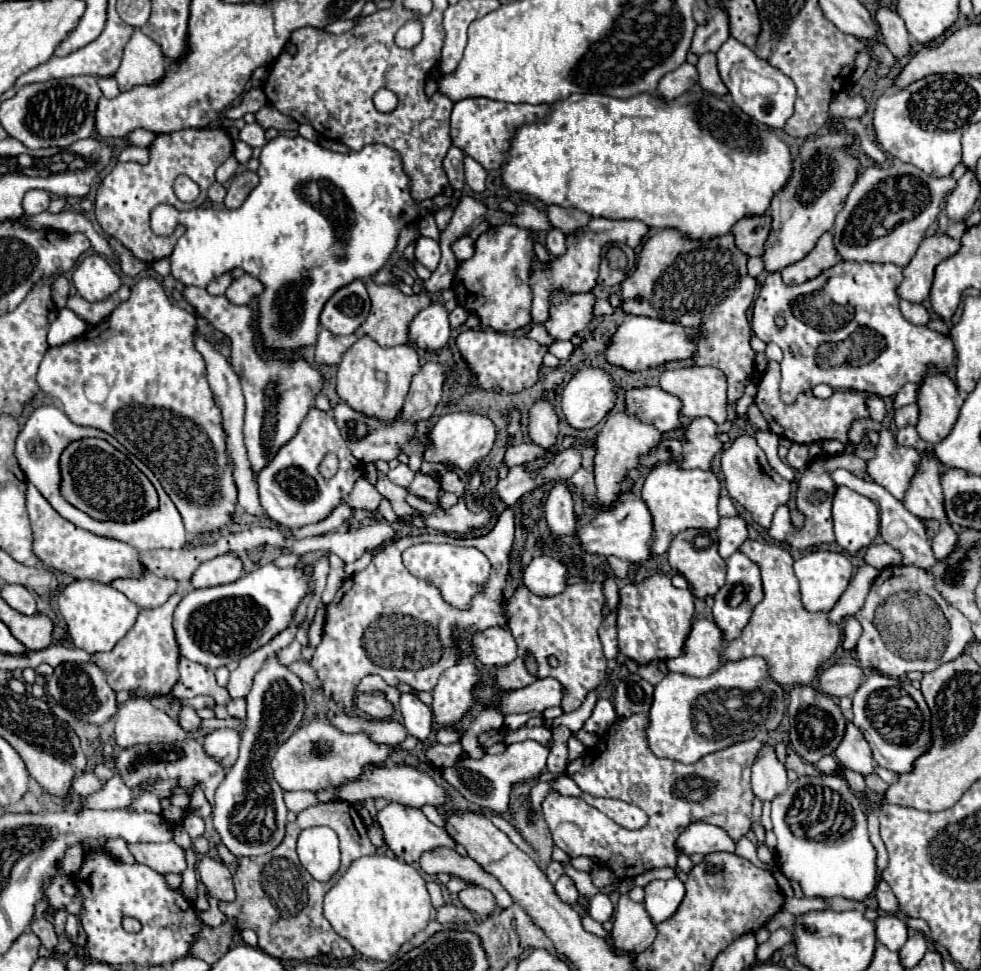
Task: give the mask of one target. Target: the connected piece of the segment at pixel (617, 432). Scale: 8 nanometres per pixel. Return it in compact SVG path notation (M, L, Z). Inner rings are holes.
M615 413L607 417L605 425L599 431L597 437L597 455L595 455L595 467L597 471L597 495L605 499L605 503L613 503L613 495L617 495L617 487L621 487L621 479L629 473L629 469L637 467L637 457L651 447L655 447L663 439L661 431L657 431L651 425L643 425L639 419L629 417L625 413Z

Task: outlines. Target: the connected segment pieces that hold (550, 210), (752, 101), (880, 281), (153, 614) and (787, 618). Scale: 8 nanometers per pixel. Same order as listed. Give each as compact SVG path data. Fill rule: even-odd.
M545 207L547 219L553 227L559 227L563 233L573 233L581 225L587 225L587 217L583 211L577 211L573 207Z
M729 37L715 55L717 55L719 75L729 89L733 103L741 107L747 115L757 119L759 123L773 129L783 129L785 121L793 113L793 103L795 103L793 81L787 75L783 75L779 69L771 67L767 61L755 57L755 53L749 47L737 43L737 39L733 37Z
M841 261L837 267L831 267L829 271L817 275L817 279L809 279L801 285L785 285L779 273L769 273L753 305L751 327L761 341L777 343L783 349L781 399L785 403L793 403L799 393L809 391L819 383L825 383L835 391L853 389L879 397L893 397L905 383L919 383L927 371L927 365L931 363L939 371L947 371L955 359L953 341L947 335L941 335L927 327L917 327L901 315L899 297L895 293L901 279L903 275L899 265L853 261ZM779 315L785 319L783 327L775 325L775 319Z
M171 595L167 599L167 603L157 609L141 609L137 623L109 653L93 655L93 663L97 663L107 673L109 685L115 691L131 689L131 691L141 691L141 695L169 693L171 687L177 683L179 649L175 643L175 633L173 633L171 621L173 621L173 609L177 607L179 601L181 601L179 595Z
M747 539L741 547L759 569L763 581L763 601L753 609L749 623L741 635L727 643L721 651L721 661L737 661L745 657L761 657L767 661L767 677L779 685L805 685L817 675L821 663L825 663L841 643L841 627L827 621L827 613L805 611L799 595L799 583L793 573L793 557L781 545L767 545Z

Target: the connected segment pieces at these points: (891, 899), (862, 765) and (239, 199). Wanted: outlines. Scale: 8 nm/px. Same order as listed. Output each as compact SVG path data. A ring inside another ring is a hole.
M879 881L877 885L877 891L875 891L875 897L877 897L877 907L885 913L895 913L899 909L899 901L893 893L893 889L885 883L885 881Z
M847 721L847 727L845 727L845 735L835 751L835 757L839 759L839 763L847 769L853 769L861 775L869 775L873 773L873 757L871 757L871 749L865 741L865 737L861 735L861 731L851 723Z
M243 171L237 173L231 181L231 187L227 189L227 197L225 197L225 207L229 209L237 209L241 207L241 203L245 203L245 199L249 197L249 193L257 187L259 177L253 171Z

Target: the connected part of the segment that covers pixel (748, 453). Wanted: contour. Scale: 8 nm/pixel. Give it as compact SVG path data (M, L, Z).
M741 435L741 437L733 439L729 443L729 447L723 449L723 453L721 453L721 467L723 467L723 473L725 473L725 487L731 495L731 499L735 499L739 505L743 505L751 513L753 521L759 527L769 529L773 511L781 503L789 501L791 483L785 481L781 475L777 475L769 467L765 451L757 445L757 439L751 437L751 435Z

